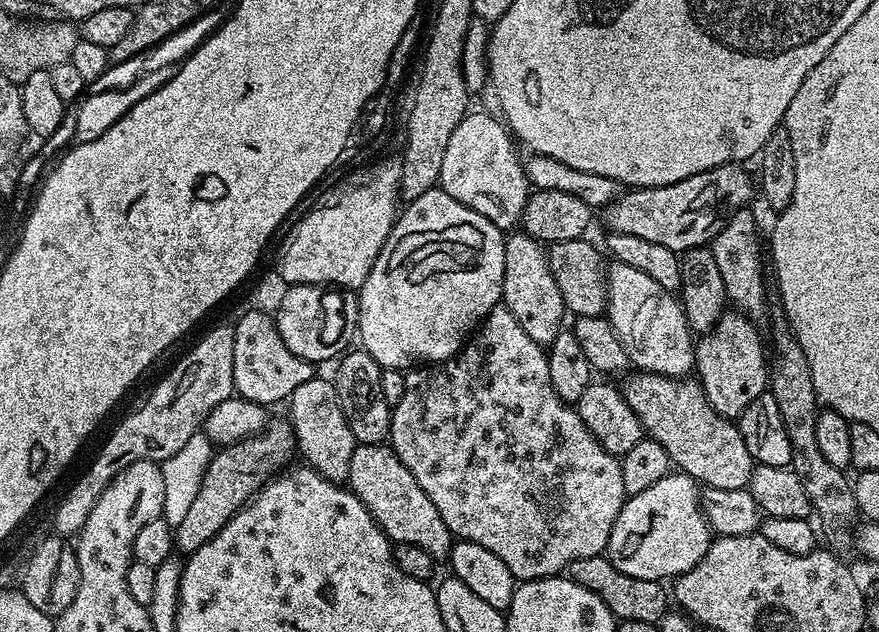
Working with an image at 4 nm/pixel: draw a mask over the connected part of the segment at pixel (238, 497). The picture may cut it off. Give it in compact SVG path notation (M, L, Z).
M273 419L264 425L262 431L253 436L239 440L237 444L221 447L213 455L210 466L202 478L202 486L198 486L198 495L190 510L186 510L186 518L174 526L174 548L177 553L191 554L210 542L230 518L240 511L252 497L273 479L289 467L292 455L297 455L296 433L287 419Z

